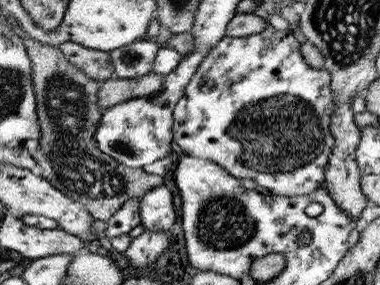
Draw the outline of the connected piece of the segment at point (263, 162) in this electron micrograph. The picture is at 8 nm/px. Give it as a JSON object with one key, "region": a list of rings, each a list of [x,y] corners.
{"region":[[[272,25],[266,26],[260,34],[252,34],[246,38],[232,38],[225,36],[224,39],[215,47],[202,61],[196,74],[190,81],[189,90],[186,96],[178,104],[175,117],[177,126],[175,127],[175,143],[178,152],[186,152],[193,157],[208,159],[216,164],[222,165],[231,174],[239,180],[248,178],[254,180],[258,186],[263,186],[270,193],[279,194],[280,196],[300,196],[310,194],[325,184],[326,167],[329,164],[330,155],[333,154],[336,137],[332,131],[332,120],[334,113],[333,91],[331,88],[332,74],[326,69],[316,69],[311,66],[301,52],[301,44],[294,38],[292,32],[276,30]]]}

